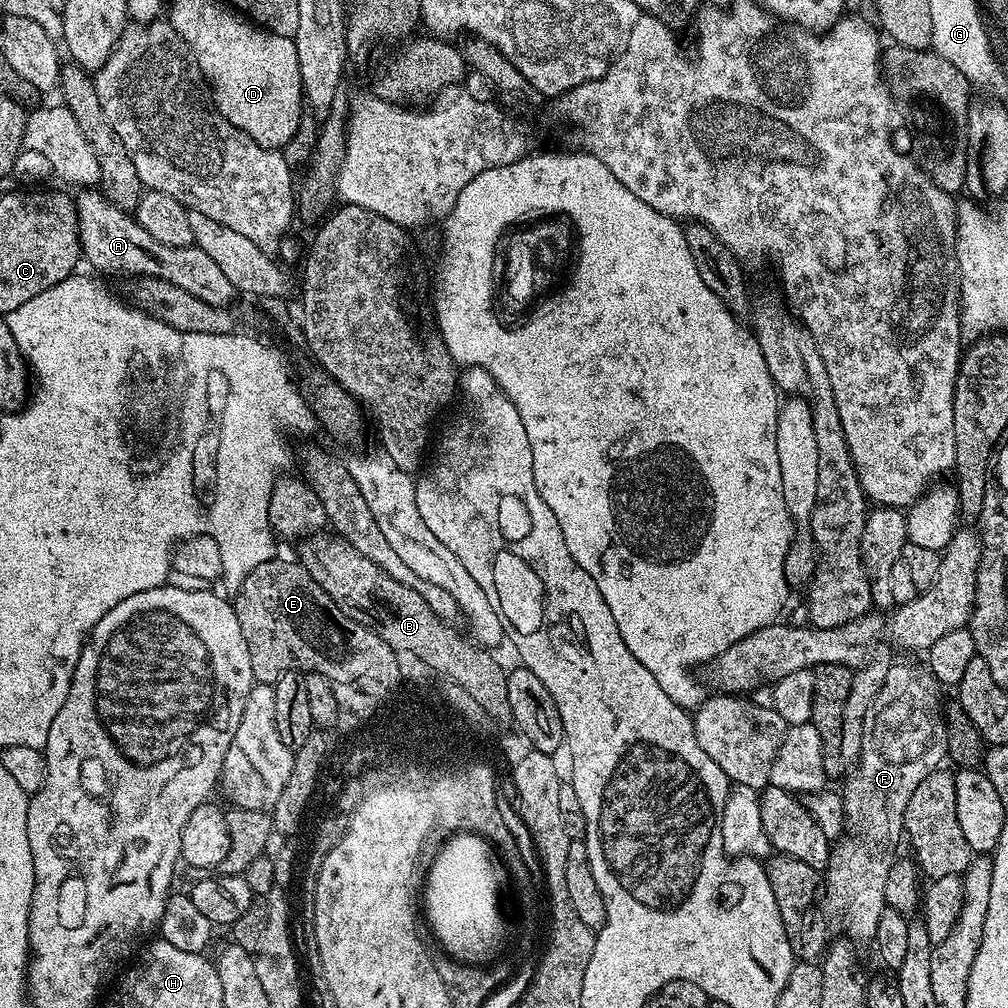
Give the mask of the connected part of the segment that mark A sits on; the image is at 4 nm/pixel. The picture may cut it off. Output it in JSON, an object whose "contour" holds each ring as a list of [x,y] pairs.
{"contour":[[[80,190],[75,193],[76,217],[78,218],[78,226],[80,231],[80,250],[83,259],[88,259],[88,264],[92,268],[97,268],[100,272],[121,272],[124,276],[132,276],[131,278],[149,276],[150,278],[158,278],[166,282],[174,282],[174,286],[182,286],[182,290],[194,294],[194,298],[202,298],[202,302],[210,302],[210,306],[222,306],[228,308],[231,300],[238,296],[236,287],[230,282],[230,278],[226,278],[226,274],[222,274],[222,270],[212,259],[206,255],[206,250],[198,247],[183,248],[182,246],[166,246],[162,242],[158,242],[154,238],[150,238],[150,234],[146,234],[146,230],[142,230],[142,226],[136,221],[135,215],[129,214],[125,209],[114,206],[104,193],[99,190]]]}

